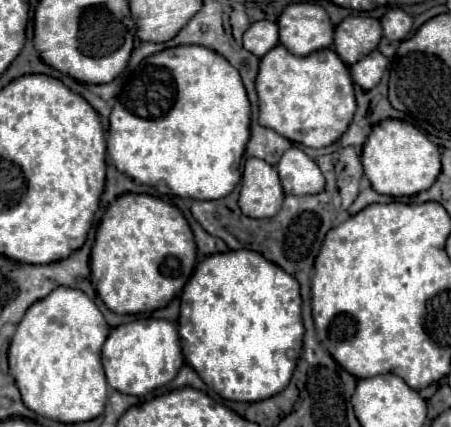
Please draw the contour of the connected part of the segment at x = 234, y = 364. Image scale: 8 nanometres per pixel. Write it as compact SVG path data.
M239 249L209 255L197 263L183 289L177 327L185 363L191 365L213 391L231 401L267 399L285 389L301 355L303 321L297 279L257 251Z

